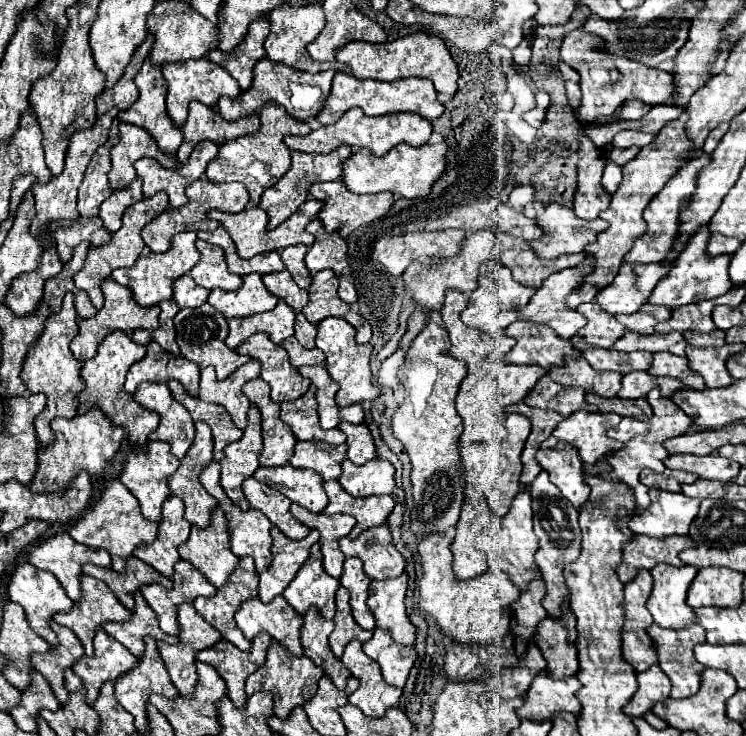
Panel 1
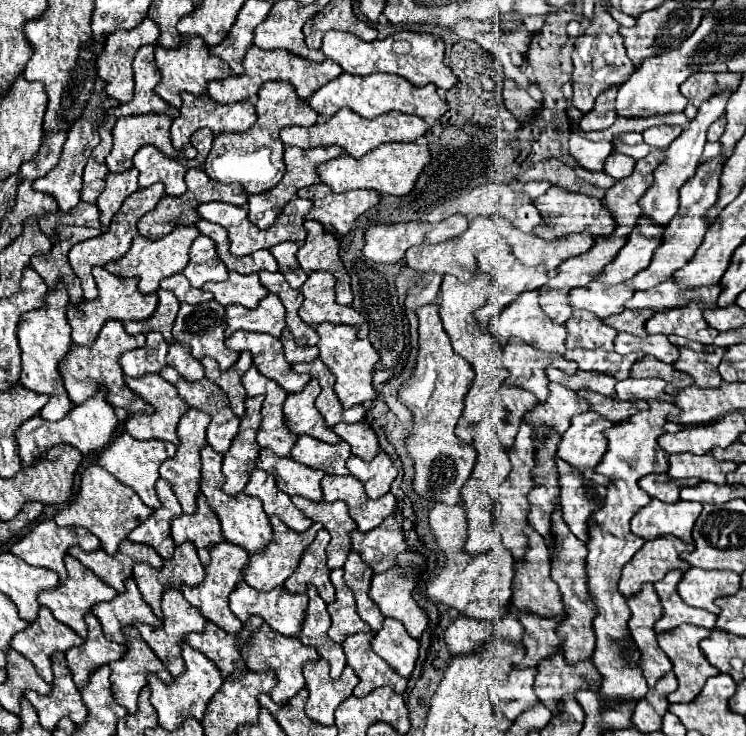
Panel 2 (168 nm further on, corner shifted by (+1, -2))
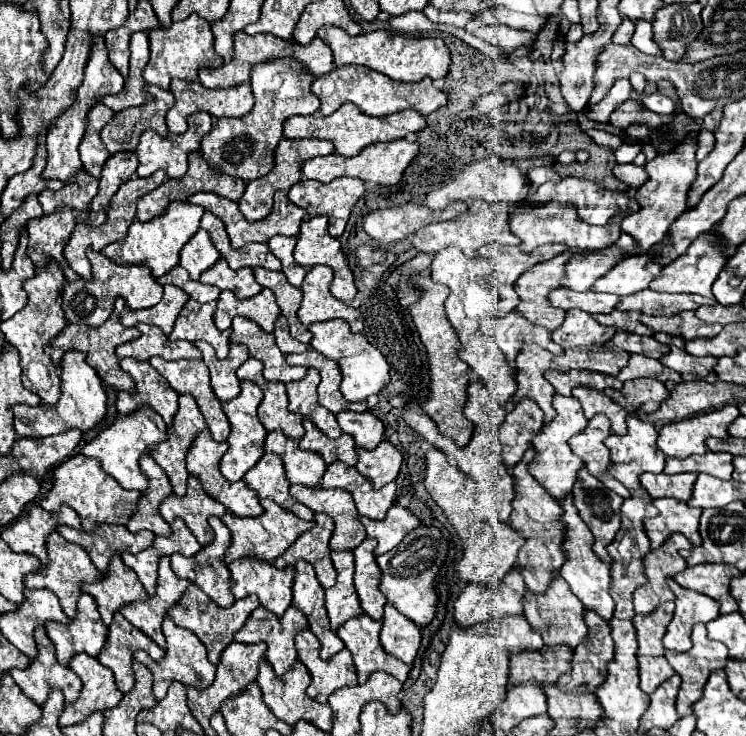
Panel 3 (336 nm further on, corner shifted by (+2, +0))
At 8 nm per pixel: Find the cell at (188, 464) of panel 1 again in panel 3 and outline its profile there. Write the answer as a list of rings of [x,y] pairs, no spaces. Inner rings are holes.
[[[181,394],[179,396],[179,410],[173,418],[173,424],[167,426],[167,440],[155,444],[149,452],[151,458],[167,472],[169,482],[173,486],[173,494],[177,494],[177,496],[185,496],[185,492],[187,492],[187,476],[189,474],[187,474],[187,468],[185,468],[185,454],[191,448],[197,432],[201,432],[203,428],[207,428],[205,418],[203,418],[203,414],[199,414],[199,408],[197,408],[195,400],[189,394]]]

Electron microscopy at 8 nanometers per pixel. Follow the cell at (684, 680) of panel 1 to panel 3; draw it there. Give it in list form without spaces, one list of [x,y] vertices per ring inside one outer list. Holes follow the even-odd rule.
[[[705,624],[693,626],[691,640],[693,640],[693,648],[691,648],[689,652],[681,652],[681,654],[677,654],[677,652],[667,652],[667,654],[665,654],[667,662],[671,662],[671,668],[683,678],[681,688],[679,688],[679,694],[677,694],[677,712],[679,712],[679,716],[693,714],[691,706],[701,698],[703,686],[705,686],[709,674],[711,674],[713,670],[717,670],[717,668],[723,668],[725,662],[727,662],[727,656],[729,656],[729,652],[725,650],[725,644],[713,642],[713,640],[707,638],[707,628],[705,628]]]

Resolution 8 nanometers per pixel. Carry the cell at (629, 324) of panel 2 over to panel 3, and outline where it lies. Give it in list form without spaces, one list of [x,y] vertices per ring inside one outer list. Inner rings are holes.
[[[613,310],[611,314],[597,314],[595,318],[597,318],[597,322],[601,322],[605,326],[613,326],[613,328],[635,332],[635,334],[643,334],[643,336],[653,336],[653,330],[649,330],[649,326],[639,322],[639,312]]]

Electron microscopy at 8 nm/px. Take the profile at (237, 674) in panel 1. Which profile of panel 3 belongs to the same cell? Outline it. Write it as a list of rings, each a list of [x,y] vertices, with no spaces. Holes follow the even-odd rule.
[[[191,582],[191,586],[185,590],[185,594],[181,596],[181,600],[177,604],[173,604],[169,608],[169,616],[173,618],[173,622],[177,626],[189,628],[191,632],[197,634],[197,638],[205,644],[207,654],[209,654],[209,662],[217,664],[221,652],[225,650],[227,644],[233,642],[233,634],[245,624],[245,620],[249,618],[249,614],[259,606],[259,598],[257,594],[249,594],[249,598],[239,598],[233,602],[233,606],[229,608],[221,608],[217,606],[197,584]]]

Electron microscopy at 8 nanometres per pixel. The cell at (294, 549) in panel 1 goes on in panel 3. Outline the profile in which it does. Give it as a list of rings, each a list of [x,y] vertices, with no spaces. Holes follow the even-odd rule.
[[[261,500],[263,506],[263,514],[261,518],[237,518],[235,514],[225,512],[223,514],[223,524],[231,530],[231,546],[225,552],[225,562],[231,564],[235,558],[243,558],[243,556],[259,556],[267,562],[273,562],[279,554],[285,552],[285,548],[289,548],[305,530],[313,528],[315,522],[313,520],[303,520],[297,518],[295,514],[289,514],[287,510],[283,510],[281,506],[277,506],[273,500]]]

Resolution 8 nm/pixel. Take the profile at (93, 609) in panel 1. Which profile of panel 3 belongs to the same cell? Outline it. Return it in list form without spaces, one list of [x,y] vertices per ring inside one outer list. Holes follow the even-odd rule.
[[[57,532],[49,534],[49,538],[47,538],[47,558],[49,558],[49,562],[41,564],[39,572],[25,574],[23,582],[27,588],[49,588],[51,592],[55,592],[59,596],[59,602],[61,602],[65,614],[69,618],[73,618],[75,610],[77,610],[77,600],[81,596],[79,584],[81,582],[99,582],[101,572],[93,566],[89,554],[81,546],[65,542],[65,538],[61,538],[61,534],[57,534]]]

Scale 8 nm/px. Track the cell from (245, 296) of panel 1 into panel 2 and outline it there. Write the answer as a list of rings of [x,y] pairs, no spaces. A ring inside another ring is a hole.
[[[230,272],[230,278],[226,282],[206,282],[202,286],[204,290],[214,294],[214,300],[222,306],[230,306],[230,304],[240,304],[246,308],[256,308],[258,302],[268,296],[268,290],[260,284],[258,274],[238,274],[238,272]]]

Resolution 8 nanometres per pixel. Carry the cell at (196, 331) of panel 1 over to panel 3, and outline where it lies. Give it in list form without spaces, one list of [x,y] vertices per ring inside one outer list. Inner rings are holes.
[[[189,300],[179,318],[175,320],[173,332],[169,334],[169,338],[173,340],[205,340],[209,342],[215,350],[217,350],[217,358],[225,358],[229,352],[229,336],[231,330],[217,330],[213,324],[213,312],[215,312],[217,302],[207,302],[207,304],[199,304],[195,300]]]

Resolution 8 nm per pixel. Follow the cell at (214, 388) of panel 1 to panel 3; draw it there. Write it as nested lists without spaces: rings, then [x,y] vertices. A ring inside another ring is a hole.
[[[197,340],[195,346],[201,350],[203,362],[209,368],[209,376],[211,376],[211,386],[213,392],[219,400],[233,400],[239,392],[241,392],[241,382],[235,376],[237,368],[249,358],[247,346],[245,344],[235,344],[231,342],[229,346],[229,356],[225,360],[219,360],[215,356],[213,346],[209,346],[209,342]]]

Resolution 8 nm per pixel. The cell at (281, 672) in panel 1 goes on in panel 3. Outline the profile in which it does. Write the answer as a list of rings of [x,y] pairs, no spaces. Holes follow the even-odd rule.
[[[259,606],[257,610],[253,610],[253,614],[247,618],[245,626],[235,634],[235,640],[241,644],[253,644],[253,642],[265,642],[267,644],[267,652],[265,658],[271,662],[271,666],[275,668],[275,672],[281,676],[285,670],[289,670],[295,662],[297,662],[297,648],[295,648],[295,634],[303,628],[307,628],[307,618],[301,614],[301,610],[297,610],[295,606],[289,606],[289,610],[285,610],[285,614],[281,618],[277,618],[273,612],[263,610],[263,606]]]

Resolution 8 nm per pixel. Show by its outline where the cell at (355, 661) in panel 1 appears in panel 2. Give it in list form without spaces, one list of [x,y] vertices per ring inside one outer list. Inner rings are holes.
[[[358,632],[344,640],[342,644],[348,666],[352,666],[352,670],[360,678],[358,686],[354,688],[354,696],[362,698],[382,686],[390,686],[394,688],[394,692],[404,694],[408,680],[398,676],[388,664],[384,664],[380,656],[376,656],[370,650],[370,638],[372,638],[370,632]]]

